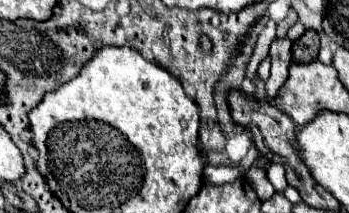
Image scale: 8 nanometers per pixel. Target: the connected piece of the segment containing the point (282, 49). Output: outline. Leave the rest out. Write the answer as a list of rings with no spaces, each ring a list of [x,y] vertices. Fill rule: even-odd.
[[[275,39],[271,45],[271,77],[265,83],[269,103],[275,103],[275,97],[283,83],[289,77],[289,65],[291,65],[291,41],[285,39]]]

